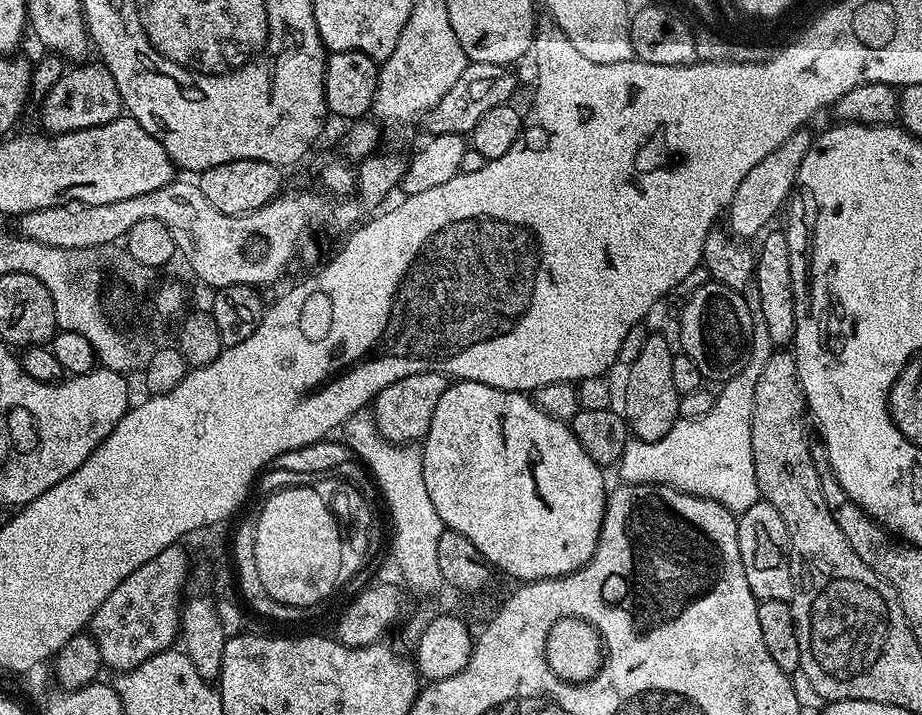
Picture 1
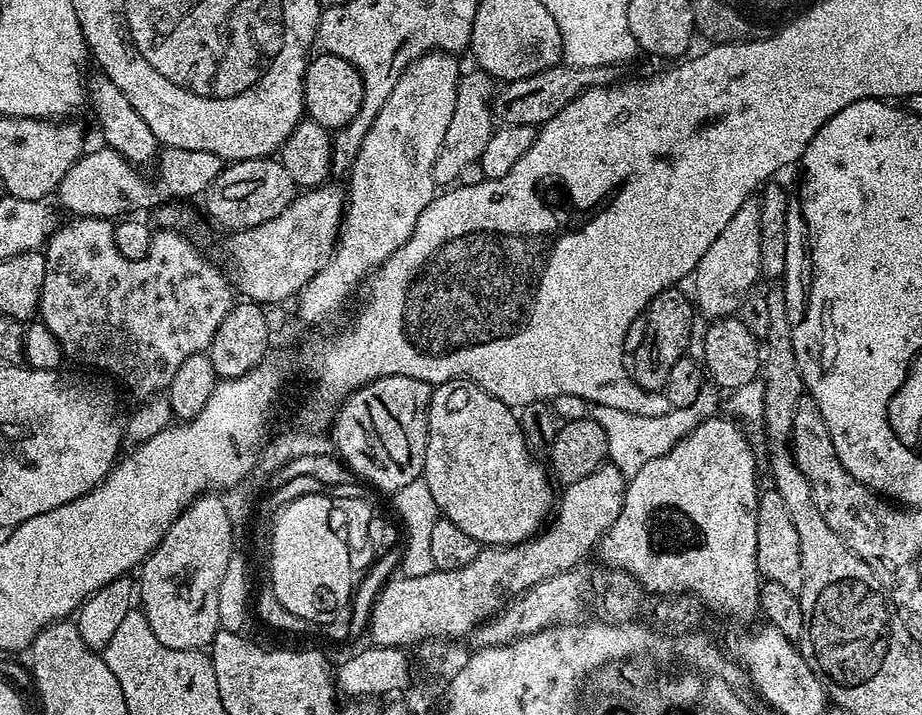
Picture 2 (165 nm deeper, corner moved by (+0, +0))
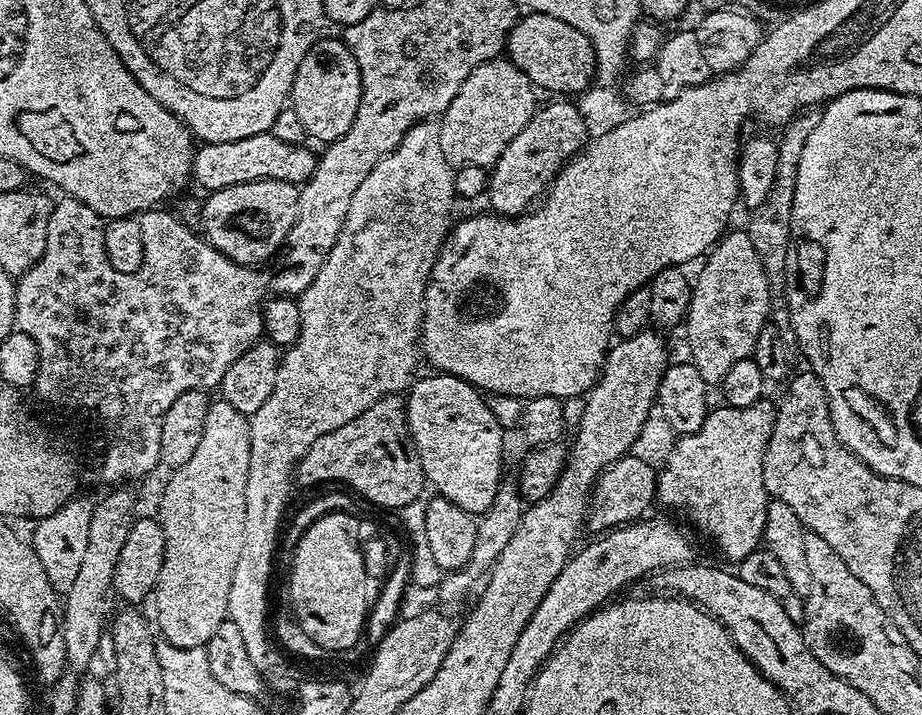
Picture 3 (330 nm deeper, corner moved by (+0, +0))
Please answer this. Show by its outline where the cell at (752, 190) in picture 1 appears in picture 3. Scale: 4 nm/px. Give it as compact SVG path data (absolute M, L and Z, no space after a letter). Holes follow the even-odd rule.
M725 231L707 253L703 263L699 265L700 273L694 276L692 286L692 306L688 309L684 324L691 363L710 386L723 383L726 374L733 366L751 357L758 334L764 325L769 323L772 310L772 291L768 285L766 270L762 270L762 258L758 258L758 250L754 250L754 242L750 242L747 231L732 231Z

